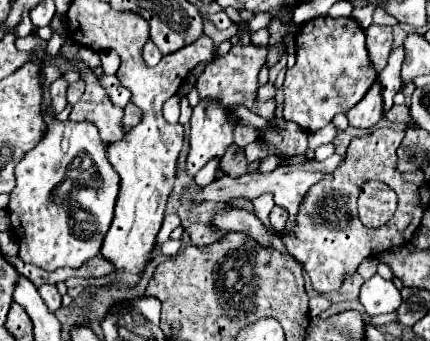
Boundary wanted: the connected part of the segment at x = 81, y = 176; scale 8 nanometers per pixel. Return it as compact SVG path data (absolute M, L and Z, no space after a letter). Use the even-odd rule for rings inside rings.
M41 74L40 81L43 92L42 110L44 121L48 124L48 130L44 138L32 148L16 166L16 188L10 192L10 220L14 228L14 236L20 242L18 256L34 266L40 266L44 270L56 270L60 266L80 268L86 260L98 256L104 234L110 228L112 214L114 214L114 202L120 188L120 178L112 164L106 158L106 144L102 142L96 126L92 122L58 122L56 118L50 118L46 112L46 98L44 95L45 78ZM70 166L82 166L74 170L74 178L70 178ZM66 182L76 182L76 186L66 194Z

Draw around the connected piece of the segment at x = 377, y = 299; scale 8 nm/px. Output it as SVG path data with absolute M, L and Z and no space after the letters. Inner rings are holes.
M376 274L360 288L360 302L368 316L378 316L394 312L400 306L402 298L400 290L392 284L392 280L384 280Z

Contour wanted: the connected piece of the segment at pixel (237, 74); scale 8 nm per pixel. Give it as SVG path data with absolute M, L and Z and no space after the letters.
M234 44L232 50L226 56L216 56L206 68L204 72L198 76L196 88L200 94L200 100L214 100L220 102L228 112L234 112L238 106L246 106L250 112L262 116L262 118L274 118L274 110L276 110L276 100L268 100L268 102L258 102L256 94L258 94L258 72L266 62L266 54L268 48L266 46L240 46Z

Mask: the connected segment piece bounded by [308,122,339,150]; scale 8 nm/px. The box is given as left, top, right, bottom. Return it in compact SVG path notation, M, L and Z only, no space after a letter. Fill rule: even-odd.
M330 122L321 130L308 135L308 147L311 150L315 150L315 145L325 145L331 143L338 133L339 130L332 122Z

